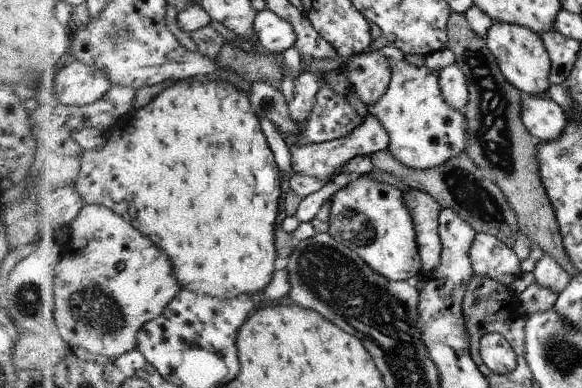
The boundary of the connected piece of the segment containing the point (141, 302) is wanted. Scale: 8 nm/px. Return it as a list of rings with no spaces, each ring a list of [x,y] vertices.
[[[86,203],[81,214],[72,222],[71,237],[66,242],[63,260],[55,272],[56,319],[59,330],[55,337],[73,346],[86,348],[97,355],[121,358],[139,346],[139,332],[149,321],[159,318],[182,289],[175,274],[175,264],[167,252],[160,248],[139,228],[99,203]]]

